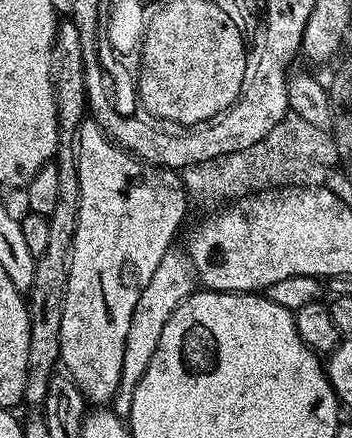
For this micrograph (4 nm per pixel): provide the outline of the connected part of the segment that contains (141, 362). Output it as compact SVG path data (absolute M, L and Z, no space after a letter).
M172 249L164 253L164 261L152 273L152 281L148 281L144 293L140 293L140 301L136 301L136 309L132 313L132 325L128 325L128 341L124 341L124 365L120 373L118 392L114 394L112 410L121 419L129 420L132 409L132 393L136 393L136 385L140 385L140 377L144 377L144 369L148 369L148 361L152 361L152 353L156 353L156 345L160 345L160 333L164 333L164 325L168 325L168 317L176 313L176 309L189 295L196 290L194 266L190 263L189 254L185 250Z

